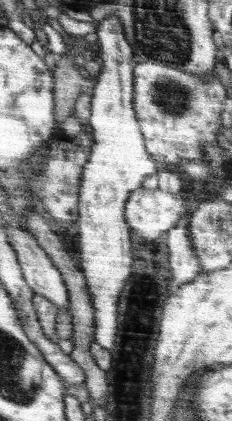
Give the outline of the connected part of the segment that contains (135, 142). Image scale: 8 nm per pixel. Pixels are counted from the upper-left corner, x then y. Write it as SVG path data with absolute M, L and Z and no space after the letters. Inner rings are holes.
M106 16L95 30L100 42L98 60L101 71L92 92L92 144L88 162L84 164L79 190L78 237L80 237L81 270L86 277L94 308L94 340L112 352L116 336L116 300L130 274L132 242L125 220L130 195L142 186L148 174L156 173L156 162L144 150L144 134L138 130L134 104L136 80L132 80L132 51L124 26L118 16Z

